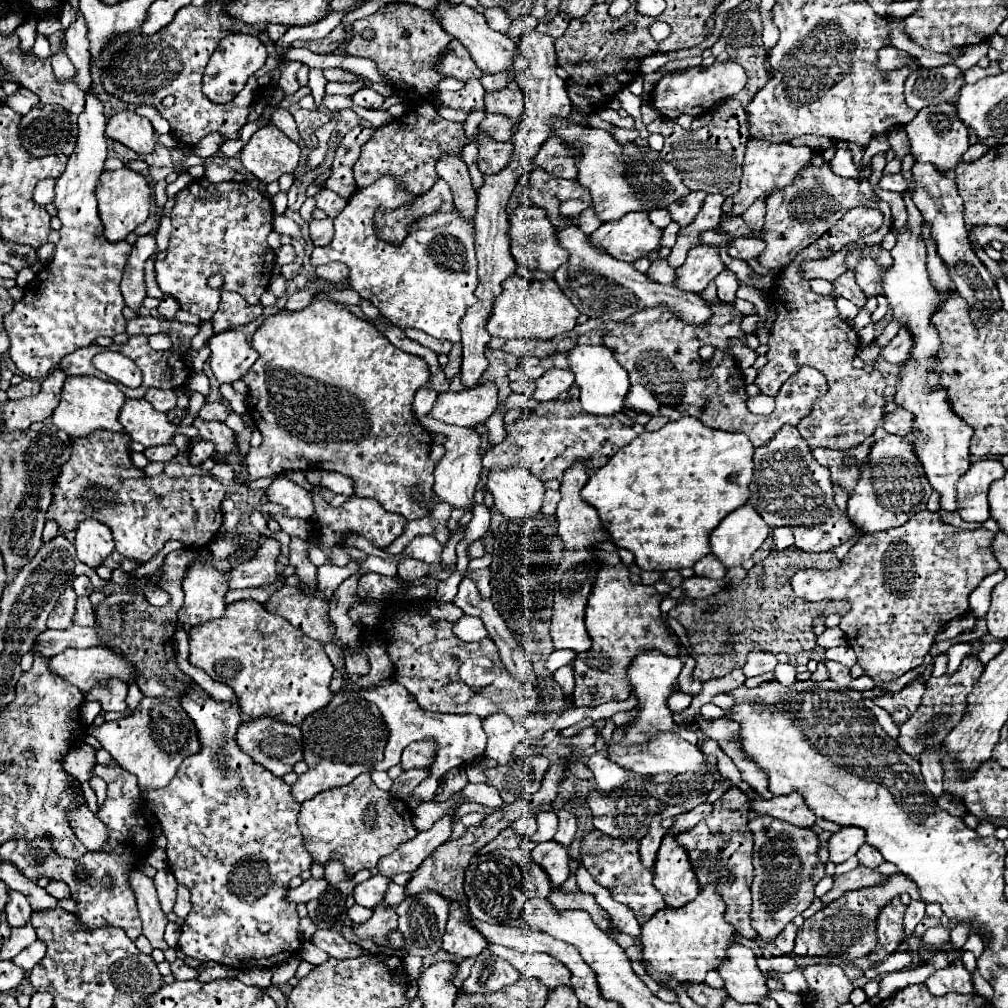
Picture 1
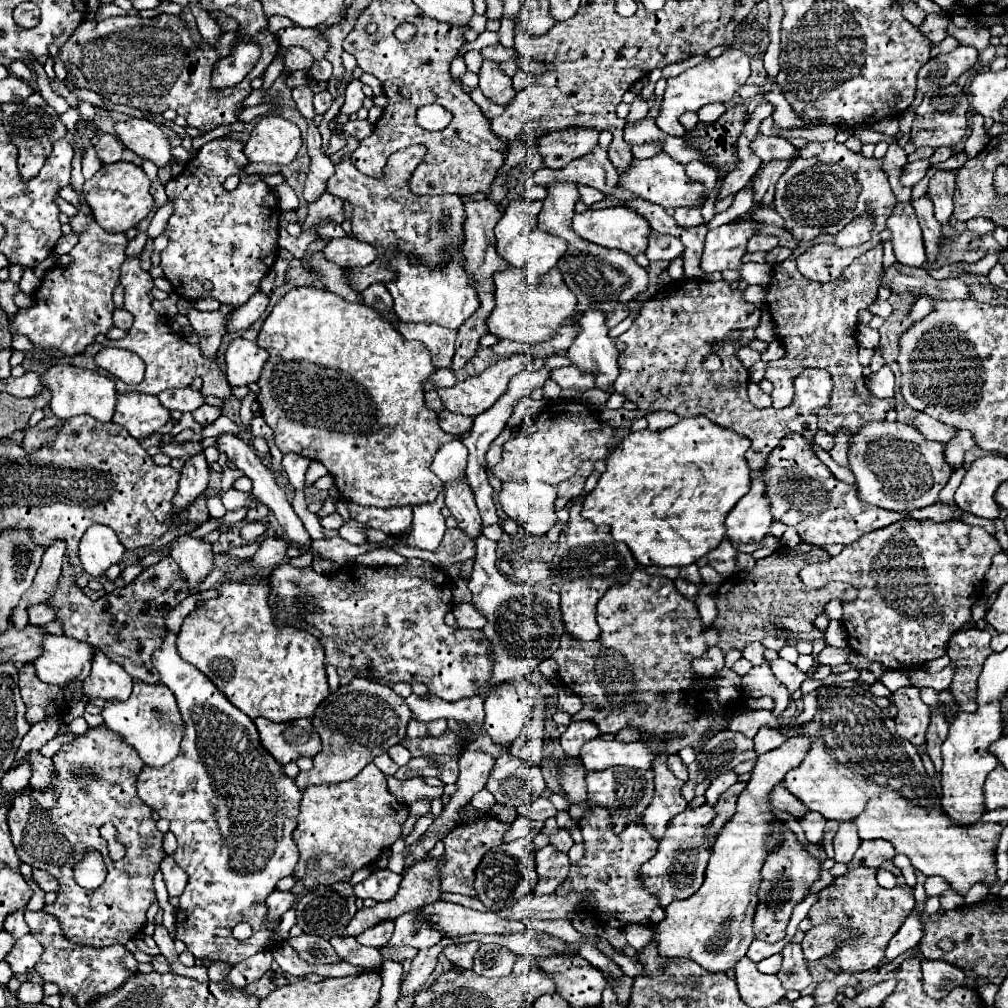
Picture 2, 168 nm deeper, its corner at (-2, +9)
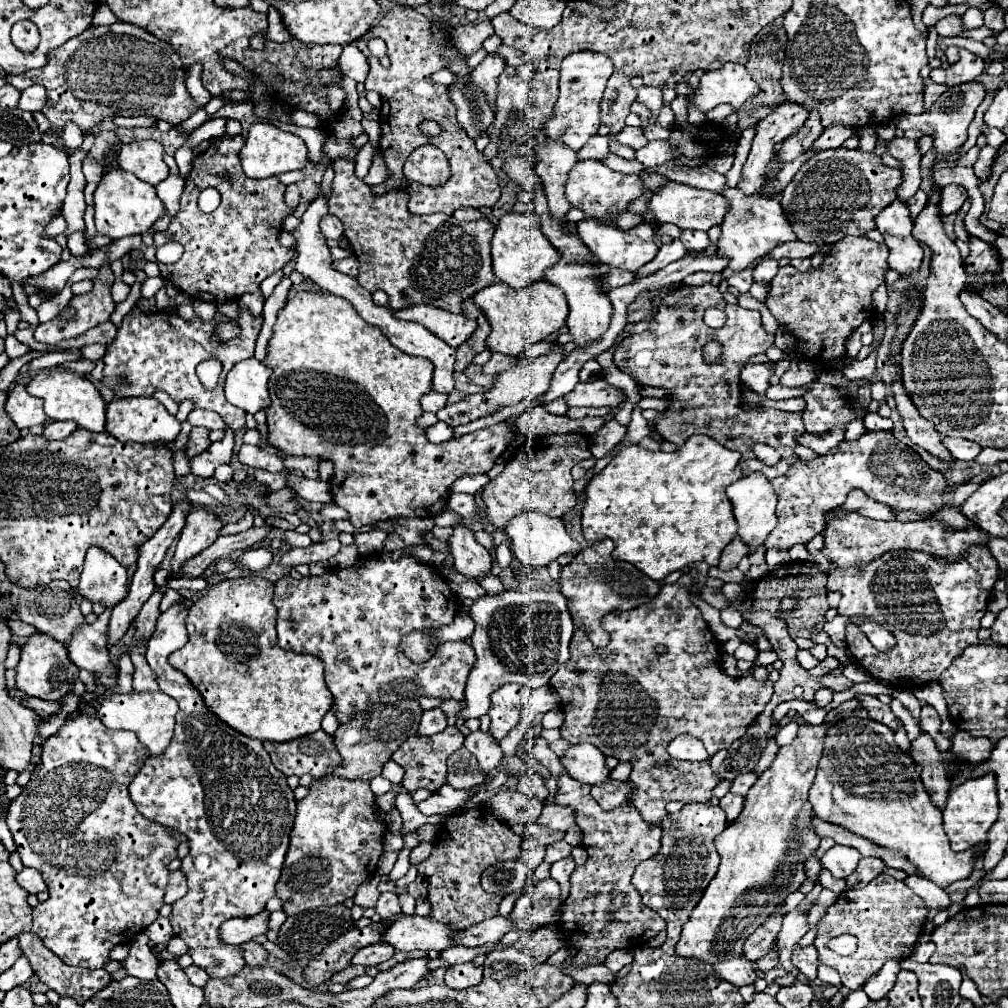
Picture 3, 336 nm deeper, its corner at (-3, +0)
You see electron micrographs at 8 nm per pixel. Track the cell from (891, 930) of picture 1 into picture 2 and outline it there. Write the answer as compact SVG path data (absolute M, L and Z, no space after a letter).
M891 860L883 862L881 868L895 874L895 878L897 878L895 888L891 888L891 890L881 888L875 880L875 872L877 872L875 868L853 868L853 870L847 870L843 876L837 876L827 888L823 888L819 900L809 910L809 918L811 918L813 926L835 920L843 926L853 928L853 932L859 934L855 940L845 940L839 946L839 950L835 952L837 964L845 972L877 968L879 962L885 958L887 942L895 936L901 922L907 918L907 914L911 912L911 908L915 904L913 890L905 884L901 870Z

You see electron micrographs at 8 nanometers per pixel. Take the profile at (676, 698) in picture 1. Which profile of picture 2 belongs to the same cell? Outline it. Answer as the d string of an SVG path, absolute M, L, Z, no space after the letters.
M581 720L581 722L571 722L567 732L561 734L559 740L561 740L561 746L563 746L565 754L571 756L571 758L577 758L581 746L585 742L597 738L597 736L599 736L599 730L597 730L595 722L593 720Z

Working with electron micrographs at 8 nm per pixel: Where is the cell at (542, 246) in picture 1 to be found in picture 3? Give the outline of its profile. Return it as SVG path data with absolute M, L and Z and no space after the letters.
M506 213L496 225L492 237L492 267L494 275L512 289L524 289L530 283L542 279L544 271L558 263L558 251L540 231L540 219L536 213Z

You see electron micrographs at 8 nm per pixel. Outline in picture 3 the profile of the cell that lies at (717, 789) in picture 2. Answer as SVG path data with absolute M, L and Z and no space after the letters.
M750 771L750 773L746 773L746 775L738 775L736 779L734 779L734 785L732 785L732 793L738 793L738 795L746 795L748 793L748 789L756 783L756 779L758 779L758 773L754 773L754 771Z

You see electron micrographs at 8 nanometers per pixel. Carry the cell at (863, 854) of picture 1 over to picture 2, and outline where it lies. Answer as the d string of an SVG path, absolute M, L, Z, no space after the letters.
M863 840L859 850L855 852L853 860L849 862L849 868L857 866L873 866L879 868L885 860L891 860L895 856L895 850L885 840Z

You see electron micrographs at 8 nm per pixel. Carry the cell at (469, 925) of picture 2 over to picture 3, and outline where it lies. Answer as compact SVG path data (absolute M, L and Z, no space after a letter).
M414 915L414 917L398 917L394 919L382 933L382 943L392 945L396 951L444 951L452 947L452 935L454 931L444 925L436 923L432 919Z

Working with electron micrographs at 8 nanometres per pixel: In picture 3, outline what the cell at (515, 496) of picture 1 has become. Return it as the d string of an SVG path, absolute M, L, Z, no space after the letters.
M522 513L522 515L516 515L508 527L506 527L506 533L510 537L510 545L512 545L512 551L516 555L516 559L526 567L526 569L540 569L540 567L548 567L552 561L556 561L560 555L566 555L566 553L580 553L582 551L582 545L578 541L574 541L566 529L564 529L564 523L560 523L558 519L552 519L548 515L542 515L542 513Z

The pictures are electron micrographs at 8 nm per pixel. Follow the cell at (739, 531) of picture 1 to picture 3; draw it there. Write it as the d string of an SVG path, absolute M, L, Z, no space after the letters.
M760 471L750 473L746 477L742 477L740 481L732 483L726 489L728 499L732 501L732 511L734 517L738 521L738 535L744 543L748 543L750 547L754 545L762 545L764 539L768 537L768 533L776 527L776 503L778 503L778 493L774 491L772 483L766 479L766 475L762 475Z

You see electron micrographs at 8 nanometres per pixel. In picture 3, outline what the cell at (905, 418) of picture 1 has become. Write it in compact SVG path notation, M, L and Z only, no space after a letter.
M944 437L944 445L954 455L956 461L974 461L978 457L978 453L982 451L980 445L976 445L974 441L966 441L966 439Z

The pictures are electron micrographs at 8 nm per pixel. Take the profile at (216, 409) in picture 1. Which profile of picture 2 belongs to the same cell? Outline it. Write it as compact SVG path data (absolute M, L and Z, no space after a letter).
M209 404L199 406L197 410L193 410L193 418L195 418L201 426L203 426L203 424L209 424L209 422L215 422L221 414L223 414L221 408L217 408L217 406L209 406Z

